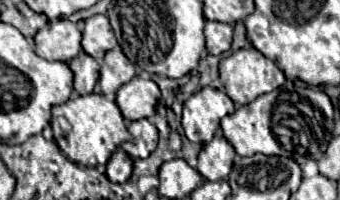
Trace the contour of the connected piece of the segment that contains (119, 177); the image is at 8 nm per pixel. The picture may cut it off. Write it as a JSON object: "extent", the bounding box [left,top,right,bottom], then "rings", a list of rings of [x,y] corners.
{"extent":[107,147,133,183],"rings":[[[119,147],[109,163],[107,163],[107,177],[113,181],[113,183],[125,183],[129,177],[131,177],[131,171],[133,171],[133,161],[131,157]]]}

